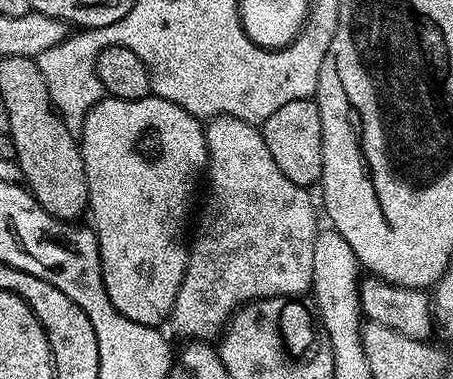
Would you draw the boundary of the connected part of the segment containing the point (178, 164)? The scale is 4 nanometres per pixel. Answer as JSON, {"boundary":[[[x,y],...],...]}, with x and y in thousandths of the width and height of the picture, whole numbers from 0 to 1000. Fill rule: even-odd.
{"boundary":[[[234,251],[214,272],[192,303],[174,351],[174,377],[179,385],[179,414],[188,441],[188,467],[192,470],[192,501],[196,504],[194,567],[205,567],[203,599],[214,615],[214,654],[223,662],[223,720],[227,744],[236,765],[236,786],[289,850],[309,855],[333,855],[355,860],[380,836],[386,786],[395,776],[395,755],[408,731],[408,715],[417,699],[417,657],[413,652],[413,612],[408,623],[408,588],[417,580],[417,507],[435,496],[435,472],[446,472],[461,427],[461,398],[453,372],[453,343],[446,319],[422,303],[404,280],[386,280],[386,269],[369,269],[360,259],[342,251],[318,253],[305,264],[274,264]]]}

